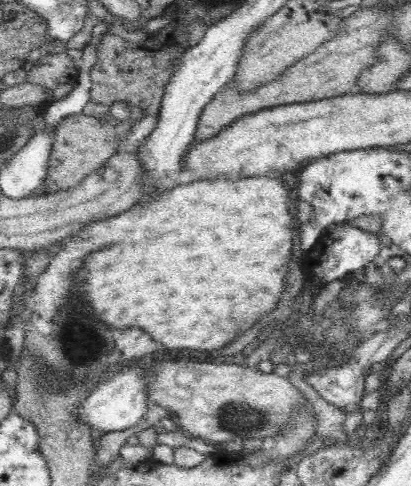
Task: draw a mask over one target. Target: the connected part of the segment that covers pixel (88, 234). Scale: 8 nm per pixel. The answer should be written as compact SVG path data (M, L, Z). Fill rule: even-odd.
M265 175L261 177L247 177L240 179L217 178L208 180L199 180L185 184L185 186L173 187L170 191L160 193L157 197L151 198L147 204L135 204L130 211L121 215L110 217L100 222L92 223L82 230L77 231L71 236L71 242L67 246L63 246L60 252L57 252L53 258L49 260L47 268L39 274L35 286L34 294L27 300L27 305L31 307L31 323L36 333L41 335L51 334L53 328L53 320L57 318L57 312L65 306L65 302L69 300L69 294L73 292L83 292L83 296L89 300L91 308L95 310L95 316L99 320L103 320L107 326L111 328L127 328L127 326L139 326L143 328L147 334L151 334L158 343L164 344L169 350L179 350L181 348L189 348L189 350L219 350L223 346L227 346L229 342L236 340L237 336L251 324L255 324L257 320L261 320L265 314L273 312L280 302L283 295L285 284L285 276L289 272L289 258L291 258L291 248L293 248L293 232L297 225L295 222L295 199L291 198L289 186L283 180L276 179L273 175Z

